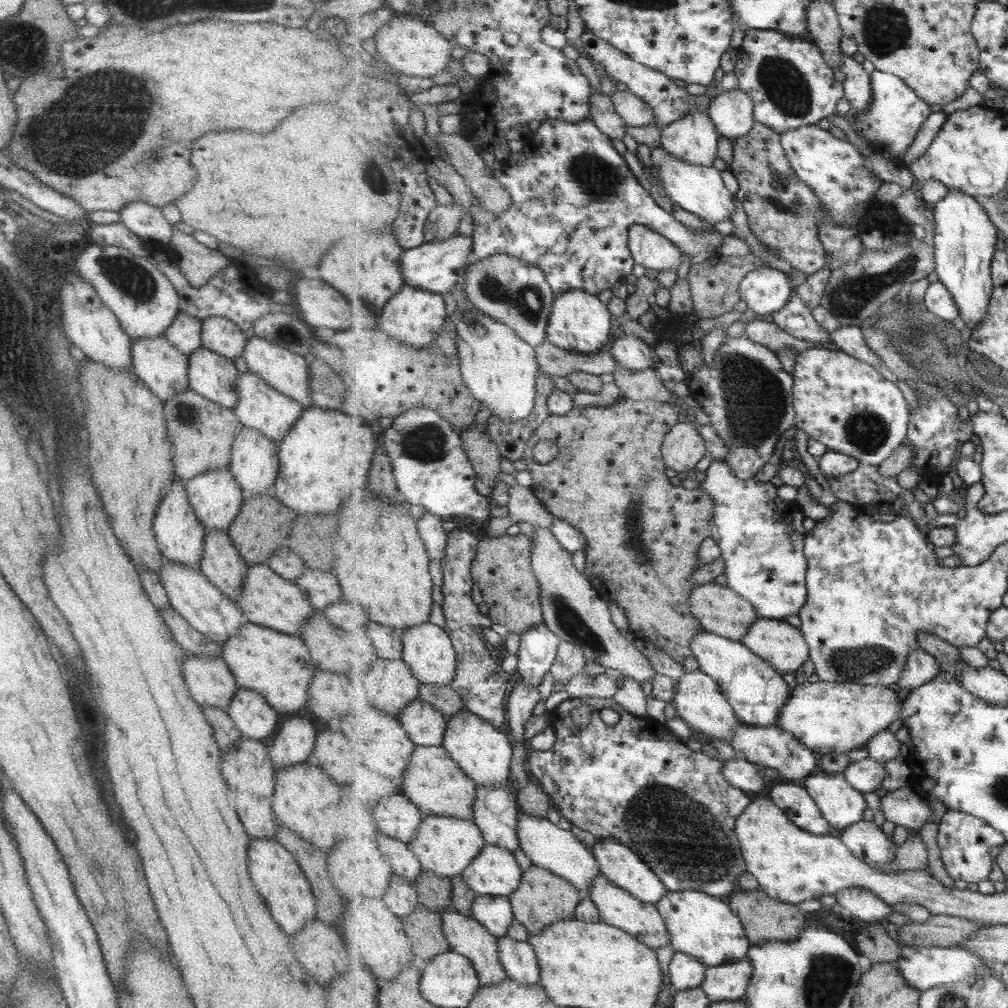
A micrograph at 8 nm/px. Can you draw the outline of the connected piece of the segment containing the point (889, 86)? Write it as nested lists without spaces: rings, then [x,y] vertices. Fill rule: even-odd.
[[[875,70],[871,74],[871,79],[873,97],[870,108],[864,112],[854,111],[857,123],[853,128],[865,140],[873,154],[879,154],[897,167],[908,168],[909,164],[903,160],[903,154],[915,142],[917,132],[921,130],[923,122],[929,118],[933,110],[901,77]]]

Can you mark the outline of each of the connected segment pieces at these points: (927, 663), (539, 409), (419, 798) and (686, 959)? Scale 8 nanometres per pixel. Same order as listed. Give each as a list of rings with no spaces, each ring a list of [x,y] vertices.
[[[924,649],[911,652],[906,666],[902,678],[895,685],[896,688],[909,688],[909,690],[919,688],[923,684],[935,680],[935,676],[943,667]]]
[[[538,375],[538,395],[535,398],[535,408],[532,414],[517,422],[503,422],[499,416],[492,414],[487,420],[489,434],[493,442],[497,444],[502,457],[511,461],[523,459],[529,439],[537,432],[537,429],[552,416],[549,408],[549,396],[556,390],[555,384],[547,375]]]
[[[418,746],[403,774],[404,795],[428,816],[455,816],[473,820],[478,785],[443,746]]]
[[[675,951],[669,964],[670,982],[678,992],[701,987],[707,969],[700,959]]]

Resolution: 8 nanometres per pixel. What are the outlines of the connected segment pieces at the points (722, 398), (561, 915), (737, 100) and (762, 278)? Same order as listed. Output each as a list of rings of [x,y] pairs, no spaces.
[[[746,334],[739,338],[725,339],[714,354],[713,365],[707,366],[702,363],[701,368],[696,373],[693,373],[685,379],[691,396],[700,404],[704,412],[709,416],[711,426],[718,432],[719,436],[725,440],[725,446],[729,448],[729,457],[727,457],[727,460],[725,461],[731,464],[731,468],[734,469],[735,476],[739,476],[741,480],[755,478],[755,473],[759,472],[759,470],[761,470],[761,468],[763,468],[763,466],[771,460],[771,456],[775,454],[775,446],[777,446],[777,442],[781,440],[783,432],[787,432],[787,430],[789,430],[789,428],[793,428],[793,426],[795,427],[797,423],[794,405],[794,375],[785,370],[776,353],[777,352],[771,351],[769,348],[763,346],[763,344],[754,342],[751,338],[748,338]]]
[[[530,865],[523,874],[523,880],[519,888],[508,896],[511,899],[514,916],[519,920],[527,930],[530,936],[535,936],[561,920],[575,920],[576,908],[583,899],[580,896],[579,888],[571,884],[569,880],[557,876],[555,872],[547,868]]]
[[[741,89],[722,90],[708,110],[718,132],[726,138],[741,138],[753,129],[755,104]]]
[[[768,265],[747,274],[740,284],[742,300],[757,317],[765,319],[787,306],[793,296],[791,287],[789,276]]]

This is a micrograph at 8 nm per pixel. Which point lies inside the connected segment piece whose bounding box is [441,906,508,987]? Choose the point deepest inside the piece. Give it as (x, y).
(467, 936)

